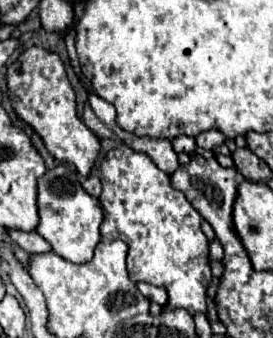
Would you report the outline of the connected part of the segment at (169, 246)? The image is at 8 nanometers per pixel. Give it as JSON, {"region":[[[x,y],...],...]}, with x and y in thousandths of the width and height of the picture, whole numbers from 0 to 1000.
{"region":[[[454,426],[366,473],[366,509],[366,598],[396,627],[366,686],[388,710],[454,710],[469,722],[476,822],[601,846],[615,858],[615,905],[681,911],[696,929],[755,923],[755,858],[777,811],[762,787],[762,704],[733,680],[740,639],[623,544],[615,515],[535,456],[491,450]]]}

